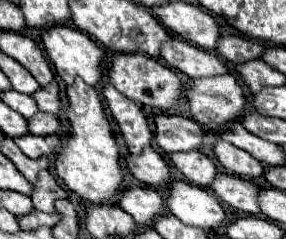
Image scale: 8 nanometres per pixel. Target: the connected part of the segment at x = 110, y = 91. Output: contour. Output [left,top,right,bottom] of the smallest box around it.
[102,85,154,155]

